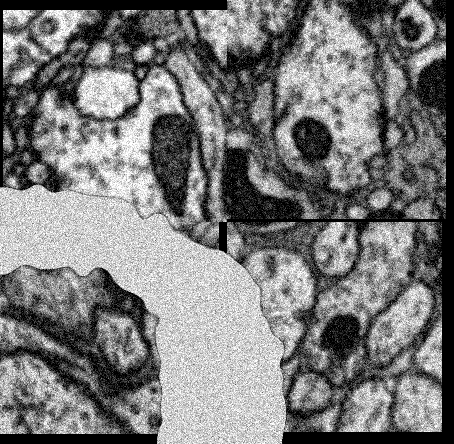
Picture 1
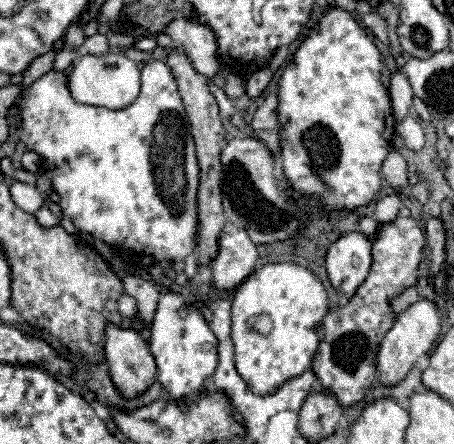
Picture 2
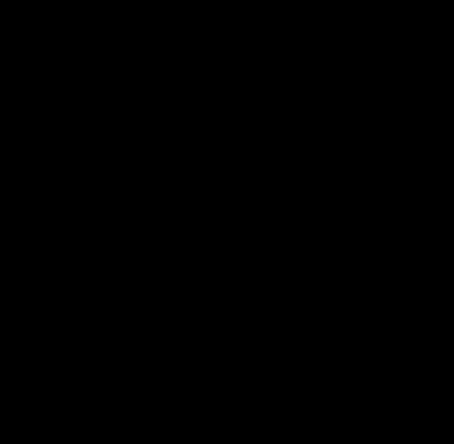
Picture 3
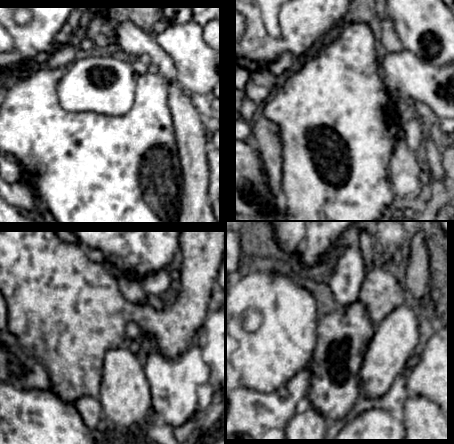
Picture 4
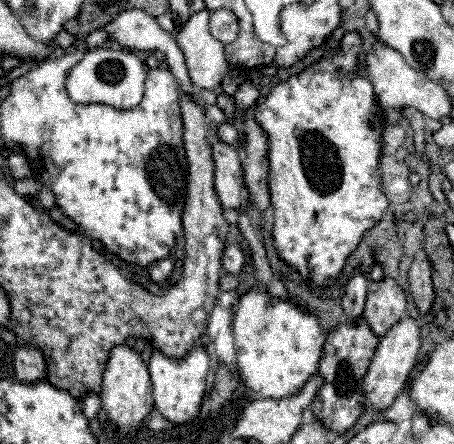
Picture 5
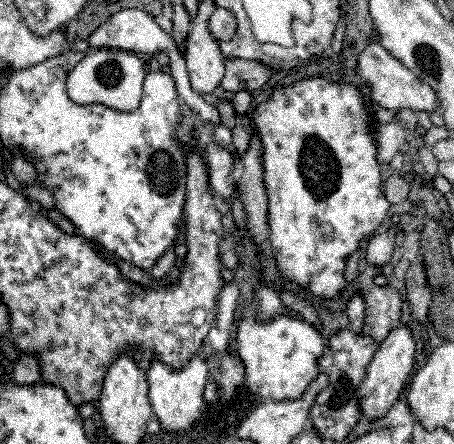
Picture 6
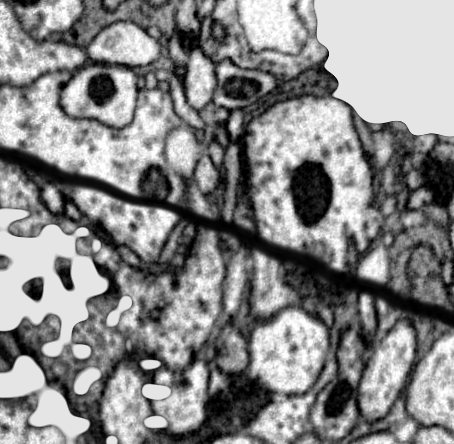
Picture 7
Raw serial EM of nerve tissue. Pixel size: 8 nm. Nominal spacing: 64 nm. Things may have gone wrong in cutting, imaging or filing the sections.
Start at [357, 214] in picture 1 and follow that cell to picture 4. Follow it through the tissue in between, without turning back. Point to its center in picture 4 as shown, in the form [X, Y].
[366, 240]

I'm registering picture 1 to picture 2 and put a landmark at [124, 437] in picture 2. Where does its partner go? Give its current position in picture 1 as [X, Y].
[115, 426]

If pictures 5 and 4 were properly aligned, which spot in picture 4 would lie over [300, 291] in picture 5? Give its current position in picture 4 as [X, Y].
[292, 286]

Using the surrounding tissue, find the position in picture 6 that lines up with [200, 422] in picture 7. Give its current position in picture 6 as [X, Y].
[198, 428]

